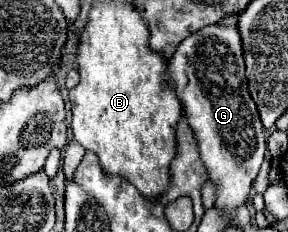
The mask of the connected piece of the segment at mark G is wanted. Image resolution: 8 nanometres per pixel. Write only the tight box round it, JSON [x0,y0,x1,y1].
[168,24,266,210]

